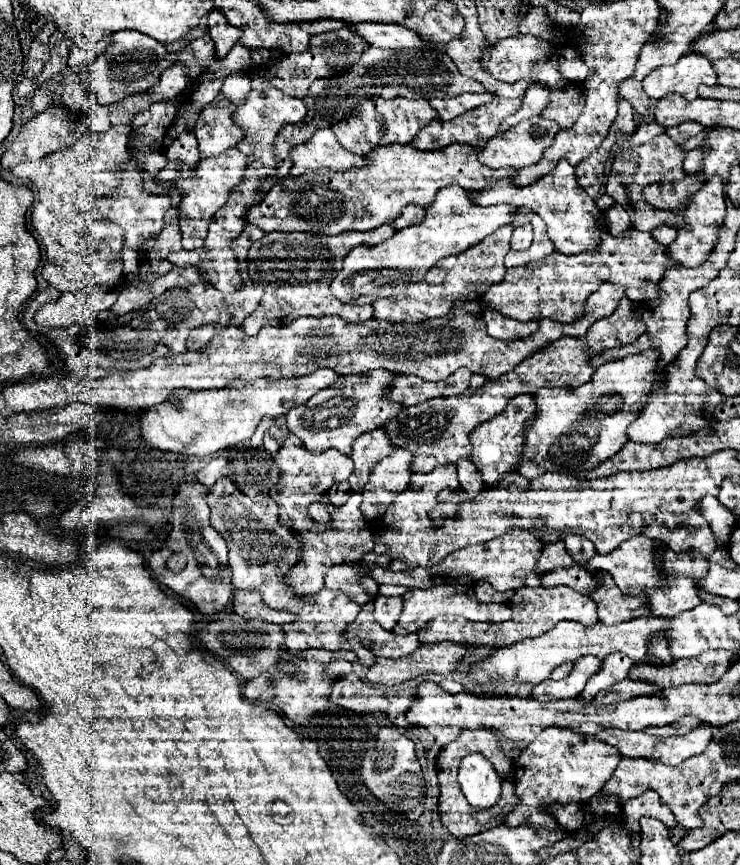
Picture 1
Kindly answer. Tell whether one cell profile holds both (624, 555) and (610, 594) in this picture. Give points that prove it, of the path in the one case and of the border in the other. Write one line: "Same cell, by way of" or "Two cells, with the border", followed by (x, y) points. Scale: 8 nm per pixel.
Two cells, with the border (600, 573), (608, 572), (623, 594), (629, 596), (645, 594), (648, 598), (648, 605)

